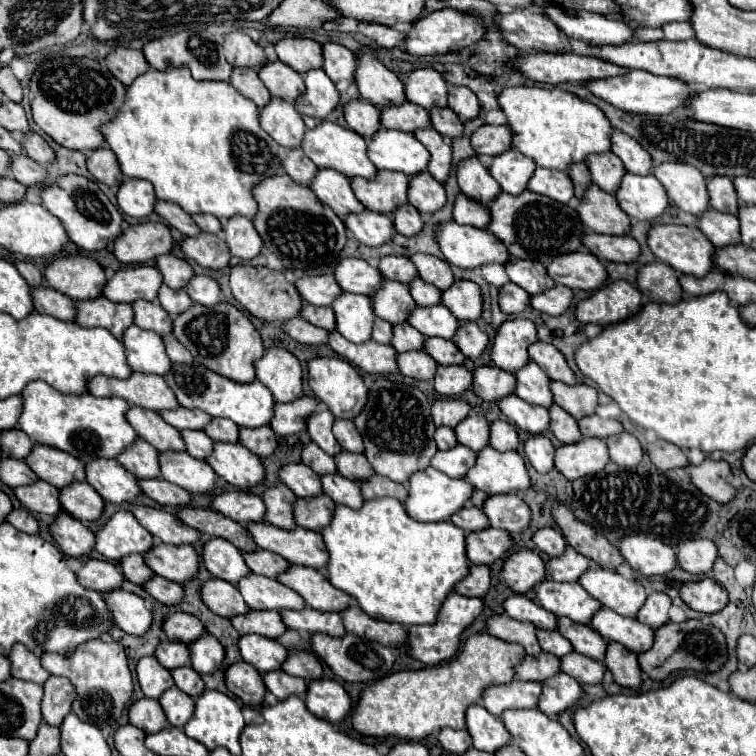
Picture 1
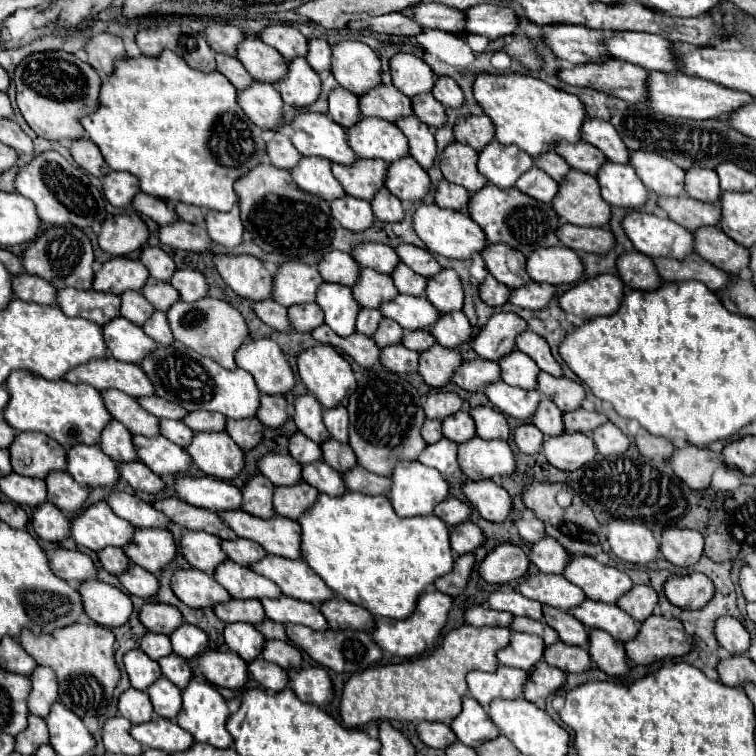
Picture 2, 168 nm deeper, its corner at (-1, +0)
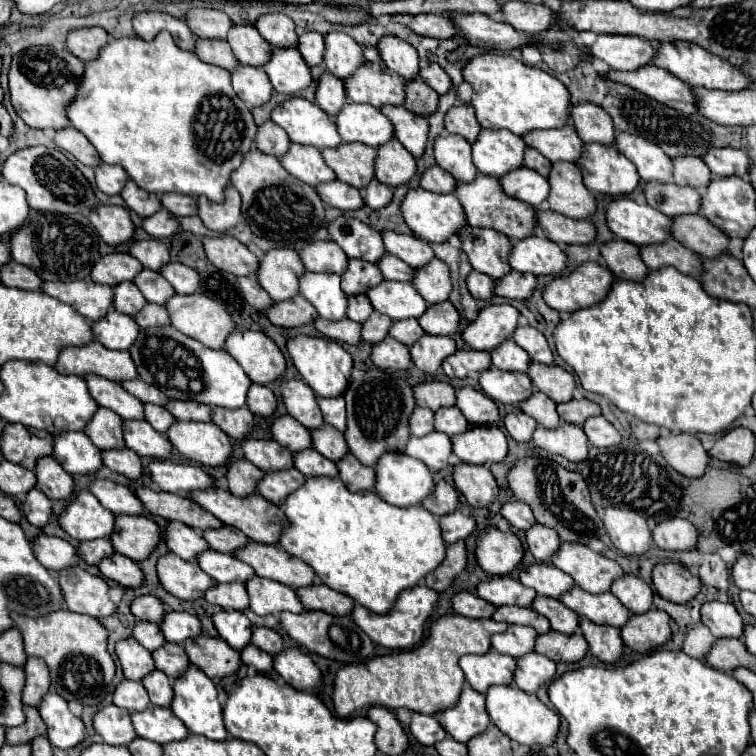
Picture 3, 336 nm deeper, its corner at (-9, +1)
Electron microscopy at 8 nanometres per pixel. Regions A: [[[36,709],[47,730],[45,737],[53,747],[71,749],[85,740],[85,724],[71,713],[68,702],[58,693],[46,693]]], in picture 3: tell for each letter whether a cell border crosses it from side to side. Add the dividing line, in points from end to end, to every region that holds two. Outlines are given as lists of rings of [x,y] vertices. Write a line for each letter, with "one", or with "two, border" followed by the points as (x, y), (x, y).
A: one

